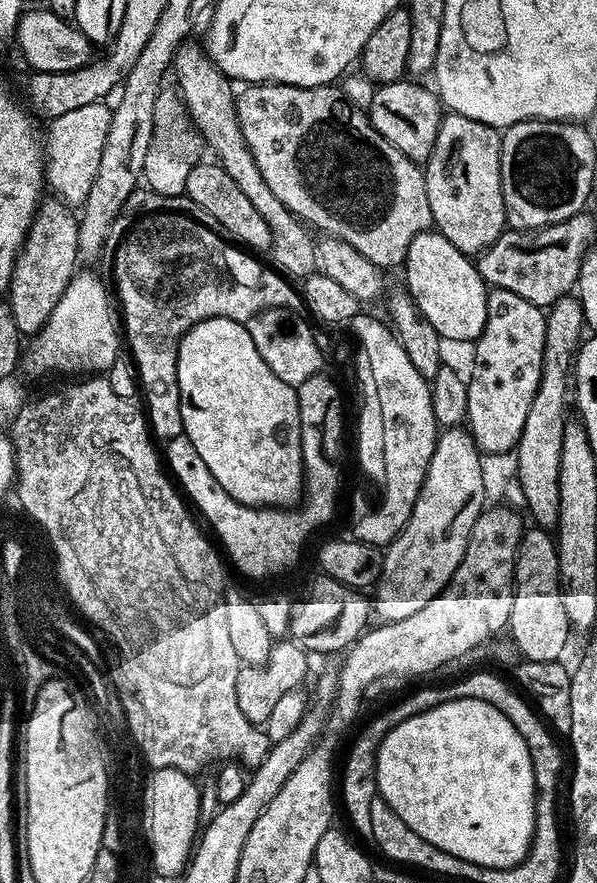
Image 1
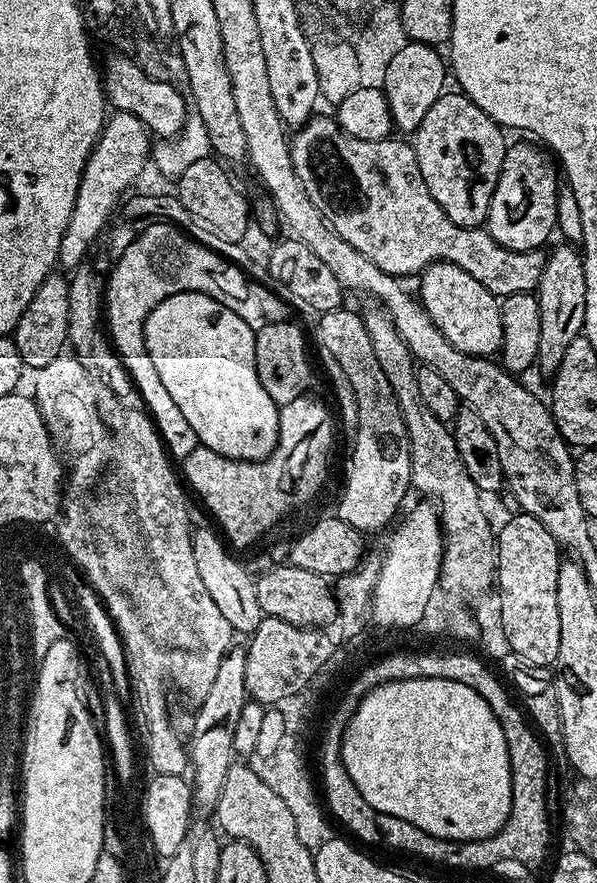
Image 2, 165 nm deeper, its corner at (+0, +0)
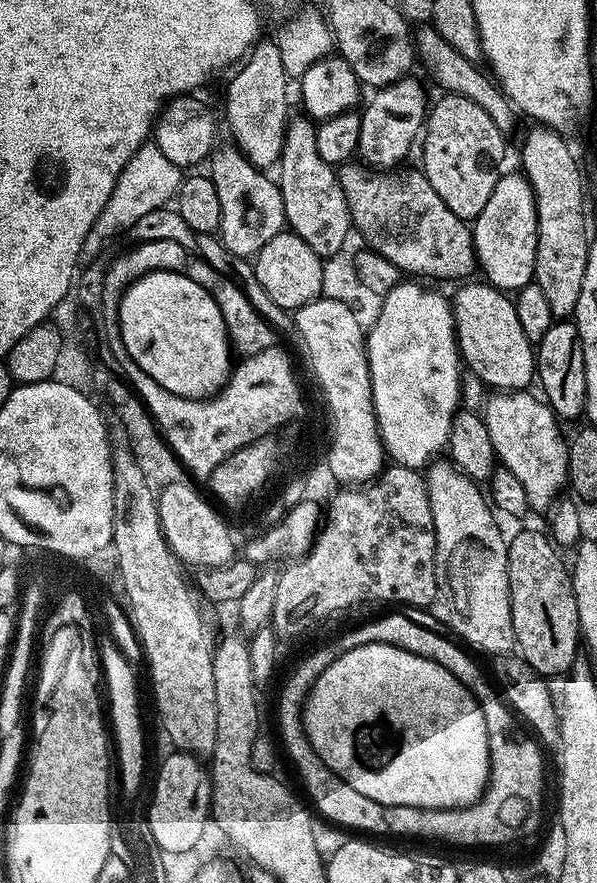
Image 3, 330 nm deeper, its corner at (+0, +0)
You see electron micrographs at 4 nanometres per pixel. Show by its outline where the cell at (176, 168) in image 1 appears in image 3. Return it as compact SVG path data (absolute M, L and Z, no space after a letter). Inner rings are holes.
M154 142L143 144L130 158L130 162L126 162L126 166L122 170L122 174L118 178L118 182L106 202L106 206L98 214L94 226L90 226L90 234L86 234L83 255L88 258L99 257L102 252L100 247L102 247L107 240L114 239L119 232L122 232L122 234L127 233L129 229L135 228L141 222L147 221L144 219L146 219L151 212L158 211L168 199L169 203L169 201L179 193L181 179L182 170L178 166L174 166L174 162L170 162L170 158L166 158L166 154L162 154L162 150L157 144Z

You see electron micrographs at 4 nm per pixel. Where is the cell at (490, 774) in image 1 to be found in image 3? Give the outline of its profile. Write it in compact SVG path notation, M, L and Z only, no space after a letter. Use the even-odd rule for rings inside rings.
M363 644L337 656L334 662L330 662L320 671L316 681L309 687L302 709L302 723L304 733L308 735L310 746L314 746L318 758L322 758L322 762L326 762L326 766L330 770L334 770L334 774L338 774L338 778L342 778L342 782L354 786L354 790L358 790L358 794L366 794L366 798L374 798L374 802L378 802L383 808L390 806L468 808L480 799L480 795L488 787L488 771L492 755L488 750L486 718L482 714L480 703L473 698L472 691L467 686L458 682L458 678L454 678L454 674L450 674L450 670L442 670L442 666L438 666L438 662L430 662L430 658L418 658L418 654L410 654L398 646Z

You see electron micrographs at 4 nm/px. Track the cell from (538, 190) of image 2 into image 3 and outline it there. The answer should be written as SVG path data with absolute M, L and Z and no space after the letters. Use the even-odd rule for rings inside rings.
M519 171L501 175L494 186L494 194L482 206L482 214L471 221L472 241L476 251L476 263L479 271L484 271L483 279L492 287L505 294L515 294L518 289L533 283L536 275L536 239L538 238L538 222L536 221L536 199L532 193L530 182Z

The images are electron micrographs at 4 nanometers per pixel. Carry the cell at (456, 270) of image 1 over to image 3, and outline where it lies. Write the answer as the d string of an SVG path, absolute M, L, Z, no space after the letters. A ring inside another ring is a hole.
M464 282L459 285L460 288L456 292L456 297L453 295L451 297L450 303L452 305L452 317L456 323L456 345L460 348L460 358L461 361L481 380L484 384L489 384L489 389L492 390L507 390L510 392L518 392L529 387L528 383L533 383L536 374L536 354L534 351L534 345L528 341L526 338L526 333L522 330L522 325L518 323L518 310L514 303L513 297L511 295L505 294L498 288L492 287L491 284L487 282L479 282L480 284L468 284L472 282Z

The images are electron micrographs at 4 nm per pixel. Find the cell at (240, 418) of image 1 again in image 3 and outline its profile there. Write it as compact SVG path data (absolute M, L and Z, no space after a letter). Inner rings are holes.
M148 272L132 281L121 298L118 325L127 359L137 363L159 387L165 387L171 394L207 400L223 388L232 374L234 349L228 342L222 310L205 288L182 272Z

